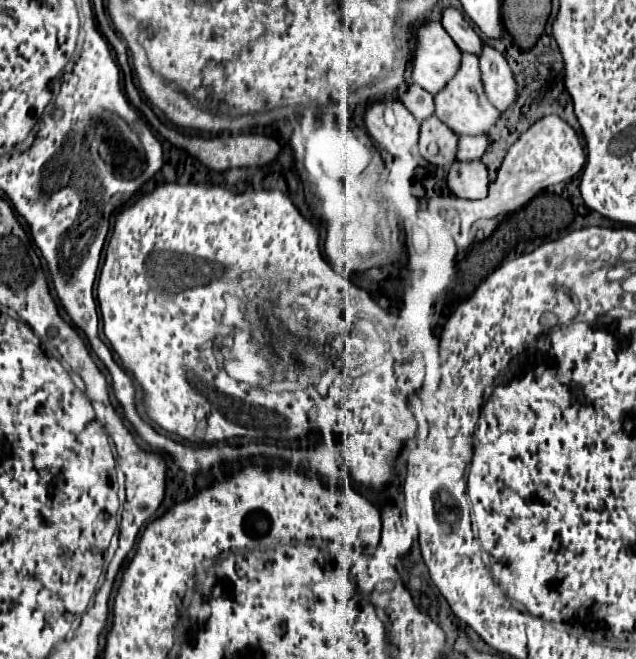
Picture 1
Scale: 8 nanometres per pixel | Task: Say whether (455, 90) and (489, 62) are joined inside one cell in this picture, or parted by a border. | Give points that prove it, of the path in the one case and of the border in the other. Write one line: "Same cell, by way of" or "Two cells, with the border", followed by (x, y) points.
Two cells, with the border (479, 56), (484, 91), (486, 92), (488, 99), (492, 102), (492, 105), (495, 105), (496, 109), (499, 109), (503, 116)

